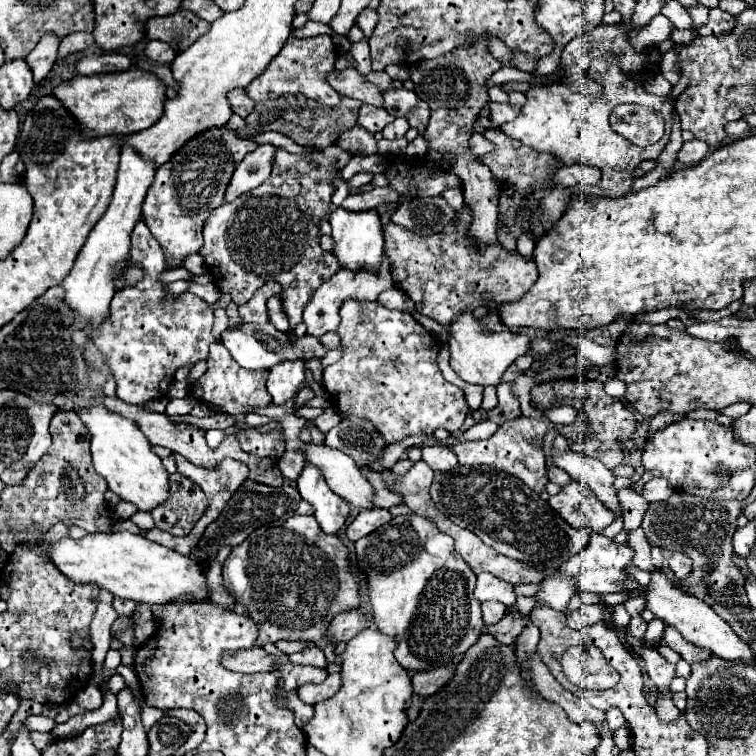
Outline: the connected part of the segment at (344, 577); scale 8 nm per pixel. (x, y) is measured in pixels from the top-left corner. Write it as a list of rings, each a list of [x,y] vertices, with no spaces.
[[[292,516],[286,522],[274,526],[262,526],[250,534],[240,546],[232,550],[222,566],[224,586],[236,598],[238,604],[248,608],[250,618],[258,626],[258,646],[264,646],[268,640],[312,640],[328,656],[328,664],[334,662],[336,642],[326,636],[326,630],[332,618],[338,612],[360,606],[360,584],[352,576],[348,562],[348,548],[336,534],[324,534],[314,516]]]

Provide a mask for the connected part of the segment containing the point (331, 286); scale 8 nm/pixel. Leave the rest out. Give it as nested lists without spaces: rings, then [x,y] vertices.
[[[386,256],[382,260],[382,266],[378,268],[378,274],[370,274],[366,270],[338,270],[330,280],[322,282],[308,300],[304,308],[304,324],[308,326],[308,334],[314,334],[316,338],[334,332],[338,328],[338,310],[346,298],[356,298],[356,300],[376,300],[380,292],[394,288],[394,280],[390,278],[390,262],[386,262]]]

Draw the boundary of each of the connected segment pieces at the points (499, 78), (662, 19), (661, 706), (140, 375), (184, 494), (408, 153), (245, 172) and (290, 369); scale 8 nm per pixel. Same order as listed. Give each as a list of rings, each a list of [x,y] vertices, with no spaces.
[[[504,66],[504,68],[500,68],[490,80],[488,80],[488,86],[498,86],[498,84],[504,84],[504,82],[510,82],[510,80],[530,80],[532,76],[530,74],[526,74],[526,72],[520,72],[520,70],[516,70],[516,68],[508,68],[508,66]]]
[[[658,14],[650,20],[648,26],[644,28],[638,28],[634,32],[630,32],[630,42],[642,50],[642,46],[648,46],[648,44],[660,44],[662,40],[670,38],[672,34],[672,22],[664,16],[664,14]]]
[[[666,690],[666,694],[656,694],[656,698],[658,698],[658,702],[656,702],[658,718],[662,722],[674,722],[680,716],[680,710],[672,702],[672,692]]]
[[[138,222],[132,232],[130,254],[132,264],[144,268],[144,280],[134,288],[120,290],[112,298],[110,318],[102,322],[102,330],[94,334],[94,346],[98,346],[114,374],[116,396],[128,404],[146,404],[166,396],[174,372],[180,366],[208,358],[208,346],[216,342],[212,336],[214,314],[202,298],[190,292],[178,296],[166,294],[166,284],[158,280],[158,274],[168,268],[166,256],[144,222]]]
[[[176,472],[170,474],[170,498],[150,514],[156,522],[156,528],[170,532],[172,536],[186,536],[192,532],[206,508],[208,498],[200,486]]]
[[[418,135],[409,143],[405,150],[405,156],[408,158],[422,158],[428,150],[428,143],[422,135]]]
[[[262,144],[254,152],[250,152],[234,170],[230,184],[224,194],[224,202],[232,202],[240,194],[260,186],[268,176],[272,168],[272,158],[274,158],[276,146],[272,144]]]
[[[286,360],[280,362],[278,366],[274,366],[274,370],[270,370],[268,376],[268,392],[272,396],[274,404],[284,404],[288,402],[298,386],[304,382],[305,376],[305,362],[303,360]]]

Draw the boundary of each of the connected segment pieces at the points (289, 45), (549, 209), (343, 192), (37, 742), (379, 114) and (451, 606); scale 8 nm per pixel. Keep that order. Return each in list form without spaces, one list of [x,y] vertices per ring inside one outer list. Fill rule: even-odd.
[[[328,34],[316,38],[304,38],[304,40],[292,36],[286,40],[282,54],[276,54],[274,62],[270,62],[270,66],[258,78],[254,78],[254,82],[250,82],[250,86],[246,86],[244,90],[254,102],[264,102],[270,98],[278,98],[282,94],[304,94],[306,98],[312,98],[320,104],[334,106],[340,102],[340,96],[334,92],[334,88],[328,86],[326,74],[334,70],[334,62],[338,54],[340,52],[336,52],[336,46],[332,44]]]
[[[486,130],[484,138],[496,144],[494,152],[482,156],[482,162],[492,168],[494,180],[500,184],[500,214],[504,216],[504,222],[510,226],[510,232],[516,238],[522,232],[530,232],[534,240],[538,240],[554,228],[554,224],[566,210],[568,198],[572,196],[572,188],[552,188],[550,176],[556,172],[552,168],[556,164],[554,156],[530,150],[528,146],[522,146],[522,142],[512,140],[500,130]]]
[[[340,177],[333,178],[332,184],[334,184],[337,190],[335,190],[331,198],[331,204],[335,207],[339,207],[342,205],[342,202],[346,199],[346,196],[348,196],[349,187],[346,182],[344,182],[344,180]]]
[[[31,732],[30,738],[31,738],[33,744],[35,745],[35,747],[40,752],[45,751],[53,741],[51,732],[48,732],[48,733]]]
[[[362,104],[360,114],[358,114],[358,126],[370,130],[372,134],[380,132],[386,124],[390,124],[394,120],[392,114],[388,114],[384,108],[378,106],[370,106],[370,104]]]
[[[418,514],[396,516],[382,528],[378,528],[374,534],[360,538],[356,542],[356,556],[358,556],[358,566],[362,568],[362,572],[366,572],[370,604],[374,610],[374,624],[382,634],[388,634],[396,640],[398,644],[396,660],[408,672],[430,670],[448,664],[454,656],[464,654],[484,630],[490,632],[498,642],[512,646],[512,642],[520,636],[526,624],[530,624],[528,616],[514,614],[506,616],[496,626],[486,628],[482,622],[480,604],[474,602],[474,584],[476,584],[474,572],[462,560],[462,556],[456,554],[454,540],[448,534],[438,532],[438,528],[430,520]]]

